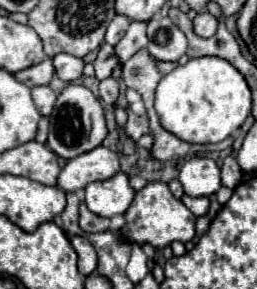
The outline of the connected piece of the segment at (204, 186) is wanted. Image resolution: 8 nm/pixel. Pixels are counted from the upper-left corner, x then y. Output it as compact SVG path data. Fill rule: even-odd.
M192 157L180 169L180 183L190 197L210 197L220 189L220 167L210 157Z

